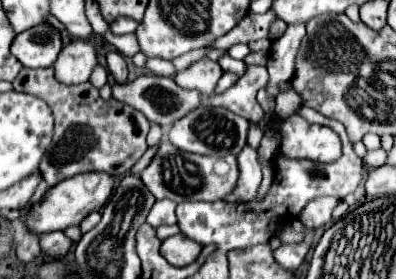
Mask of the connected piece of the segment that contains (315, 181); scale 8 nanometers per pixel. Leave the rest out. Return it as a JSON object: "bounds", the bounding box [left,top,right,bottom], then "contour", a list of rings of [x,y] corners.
{"bounds":[176,106,366,250],"contour":[[[308,106],[298,110],[300,114],[304,114],[310,122],[316,124],[326,124],[328,128],[332,128],[340,140],[342,140],[342,156],[336,162],[324,164],[324,162],[314,162],[314,160],[306,160],[306,158],[286,158],[282,154],[278,154],[276,160],[276,178],[272,188],[268,190],[268,194],[264,196],[264,200],[254,200],[248,204],[234,204],[234,202],[184,202],[178,204],[176,208],[176,216],[178,216],[178,226],[182,230],[182,234],[186,234],[188,238],[200,242],[202,246],[214,244],[218,248],[224,250],[236,250],[236,248],[250,248],[256,244],[268,244],[272,234],[270,234],[270,222],[276,218],[298,218],[300,212],[304,210],[304,206],[310,200],[316,200],[320,196],[334,196],[338,200],[344,200],[348,194],[352,194],[358,184],[362,182],[366,168],[362,158],[354,152],[352,142],[346,136],[346,128],[338,122],[332,120]]]}

